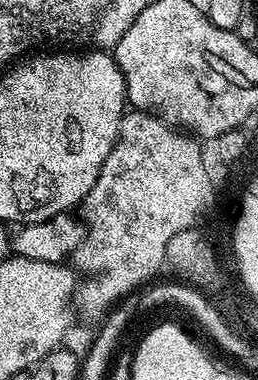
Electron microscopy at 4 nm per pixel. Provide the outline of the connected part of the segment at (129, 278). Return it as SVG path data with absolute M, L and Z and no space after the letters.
M132 109L122 117L114 149L106 159L106 165L102 165L102 173L98 173L94 189L90 189L84 198L84 240L70 258L71 266L77 272L104 275L104 279L88 279L85 283L83 280L77 286L74 307L79 314L81 311L88 319L103 320L123 300L120 299L123 295L156 279L156 270L165 266L164 254L166 245L170 245L170 237L174 237L174 233L182 233L182 229L197 226L201 207L204 207L205 200L214 196L214 182L206 173L203 165L205 152L199 145L191 134L147 111Z

